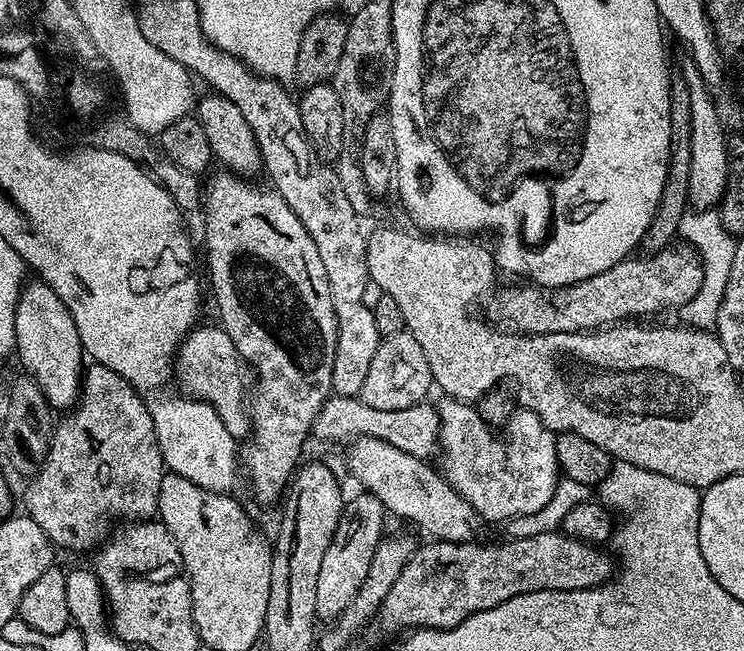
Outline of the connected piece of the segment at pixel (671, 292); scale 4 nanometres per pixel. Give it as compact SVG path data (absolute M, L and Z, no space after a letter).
M680 242L641 257L641 260L623 260L610 266L610 270L602 270L602 274L594 274L594 278L555 291L539 286L504 288L487 301L487 319L501 329L520 332L523 336L591 332L615 326L629 318L648 318L651 312L660 312L663 308L679 310L698 294L704 267L699 252L691 244Z

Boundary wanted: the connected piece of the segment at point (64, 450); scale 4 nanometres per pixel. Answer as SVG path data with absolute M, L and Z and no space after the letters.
M95 362L83 369L79 399L71 411L55 421L48 452L35 475L27 481L28 489L24 492L23 511L38 522L57 549L69 548L72 552L95 549L109 535L112 520L139 522L157 515L158 494L166 469L154 434L152 411L143 400L122 374L114 374L114 370Z

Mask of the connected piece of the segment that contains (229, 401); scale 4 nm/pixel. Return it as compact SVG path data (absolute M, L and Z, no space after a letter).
M197 326L180 341L174 360L174 376L180 379L179 391L191 399L206 401L222 418L226 430L237 438L247 437L250 432L250 408L246 396L244 400L244 372L246 365L224 328Z

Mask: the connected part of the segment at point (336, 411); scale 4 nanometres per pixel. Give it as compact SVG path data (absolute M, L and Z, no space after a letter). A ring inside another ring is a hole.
M332 394L316 415L311 435L315 439L317 436L320 440L345 439L344 441L369 436L378 438L411 456L428 458L435 448L437 451L440 444L440 415L431 403L428 405L428 402L415 404L406 410L374 410L374 406L366 406L355 396L342 397Z

